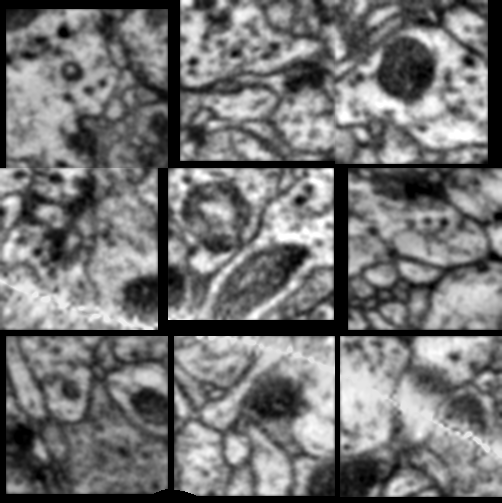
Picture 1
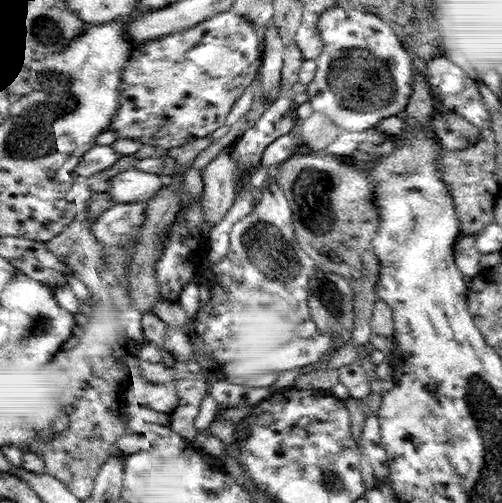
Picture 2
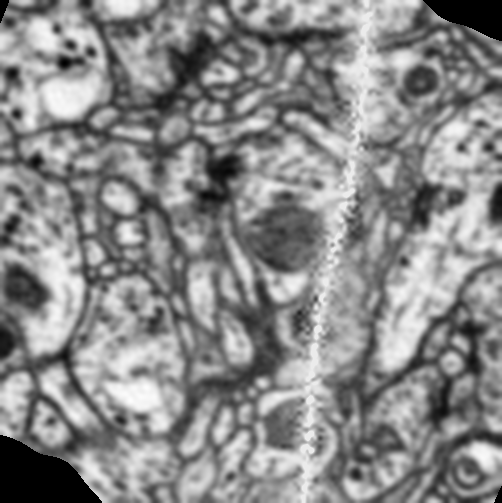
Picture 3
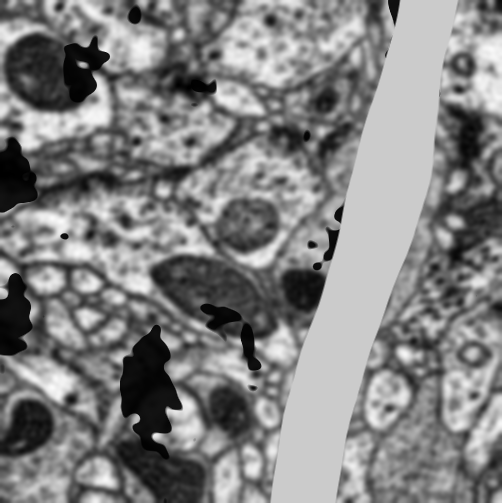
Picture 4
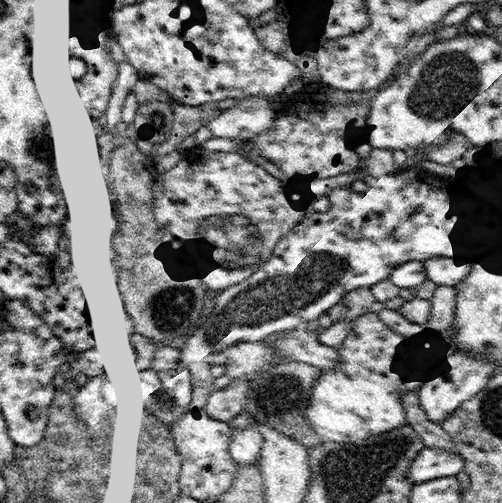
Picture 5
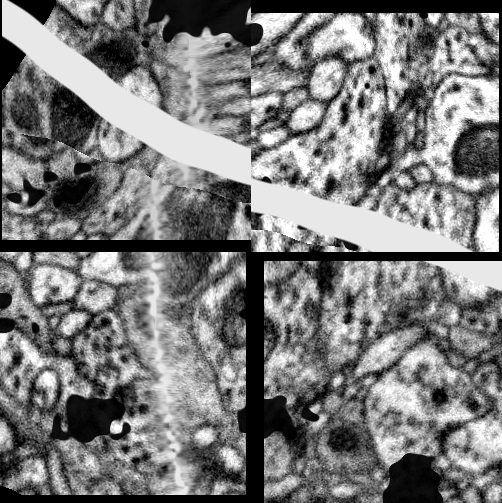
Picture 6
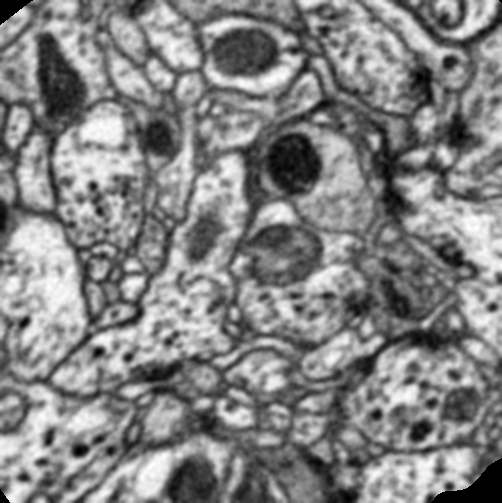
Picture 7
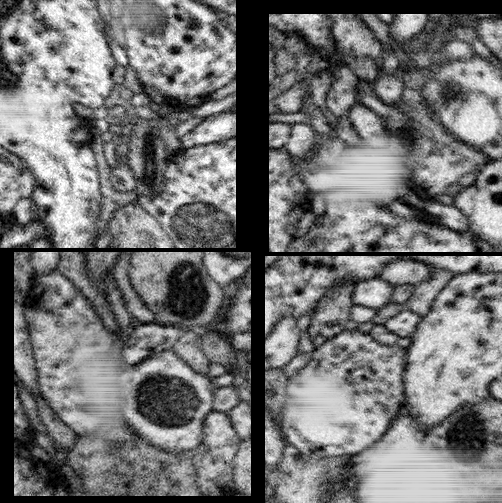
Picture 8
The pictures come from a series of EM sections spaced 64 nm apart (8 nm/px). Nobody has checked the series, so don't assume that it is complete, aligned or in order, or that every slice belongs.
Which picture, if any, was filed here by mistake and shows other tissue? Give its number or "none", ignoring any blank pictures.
none

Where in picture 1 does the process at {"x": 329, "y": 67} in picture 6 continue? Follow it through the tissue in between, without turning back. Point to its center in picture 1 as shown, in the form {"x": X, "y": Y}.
{"x": 418, "y": 273}

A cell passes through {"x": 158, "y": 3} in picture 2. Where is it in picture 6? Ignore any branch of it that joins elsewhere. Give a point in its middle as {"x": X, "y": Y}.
{"x": 119, "y": 11}

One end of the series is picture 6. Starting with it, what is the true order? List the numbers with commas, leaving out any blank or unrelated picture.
6, 4, 5, 1, 7, 8, 3, 2

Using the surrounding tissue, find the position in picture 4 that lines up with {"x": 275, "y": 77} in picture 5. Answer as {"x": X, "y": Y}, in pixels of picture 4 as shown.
{"x": 208, "y": 63}

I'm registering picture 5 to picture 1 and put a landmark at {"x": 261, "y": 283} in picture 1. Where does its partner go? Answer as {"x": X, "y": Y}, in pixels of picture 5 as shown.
{"x": 294, "y": 289}

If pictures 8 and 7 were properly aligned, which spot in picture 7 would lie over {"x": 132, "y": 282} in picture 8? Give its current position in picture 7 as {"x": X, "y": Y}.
{"x": 347, "y": 142}

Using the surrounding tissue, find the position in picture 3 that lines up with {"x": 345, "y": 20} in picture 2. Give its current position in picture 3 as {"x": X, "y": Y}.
{"x": 260, "y": 473}

